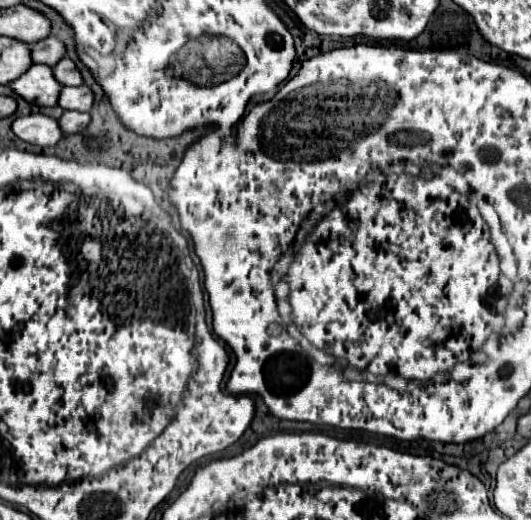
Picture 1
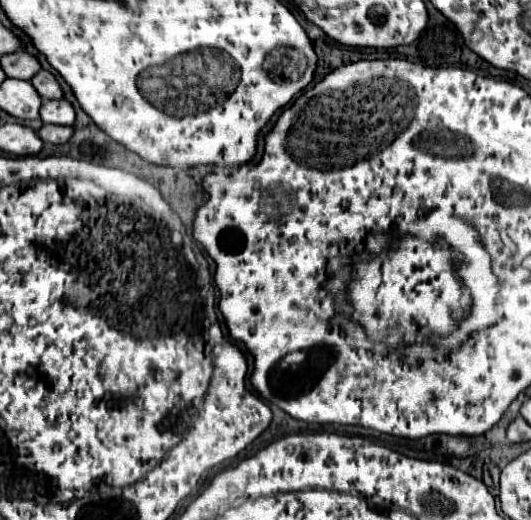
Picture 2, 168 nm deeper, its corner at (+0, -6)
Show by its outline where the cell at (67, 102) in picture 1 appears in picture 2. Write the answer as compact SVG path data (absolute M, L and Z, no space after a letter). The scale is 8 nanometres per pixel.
M66 98L44 100L40 118L42 122L48 122L48 124L72 124L76 120L76 112L74 112L74 106Z

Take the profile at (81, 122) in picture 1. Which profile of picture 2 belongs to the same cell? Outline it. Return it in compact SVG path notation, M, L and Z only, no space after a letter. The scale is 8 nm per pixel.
M44 124L38 130L38 136L44 142L52 142L52 144L64 144L72 138L74 134L74 126L58 126L58 124Z

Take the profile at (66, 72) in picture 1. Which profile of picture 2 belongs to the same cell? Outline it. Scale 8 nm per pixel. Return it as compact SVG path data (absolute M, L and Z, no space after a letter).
M40 70L30 82L34 84L34 88L38 90L38 94L40 94L42 98L48 98L48 100L54 100L54 98L56 98L56 100L58 100L58 98L64 96L60 82L58 82L56 76L54 76L52 72L48 72L48 70Z

